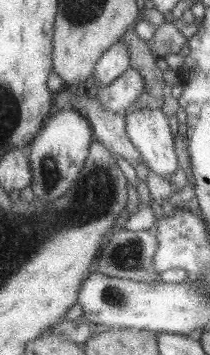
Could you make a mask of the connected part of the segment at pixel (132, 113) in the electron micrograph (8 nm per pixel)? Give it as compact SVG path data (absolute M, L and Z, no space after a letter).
M131 106L122 113L128 140L134 145L138 155L142 157L142 161L149 172L154 172L165 178L169 177L170 174L176 171L178 159L175 155L174 137L170 133L167 116L160 108L153 109L150 107L136 109L135 106Z

